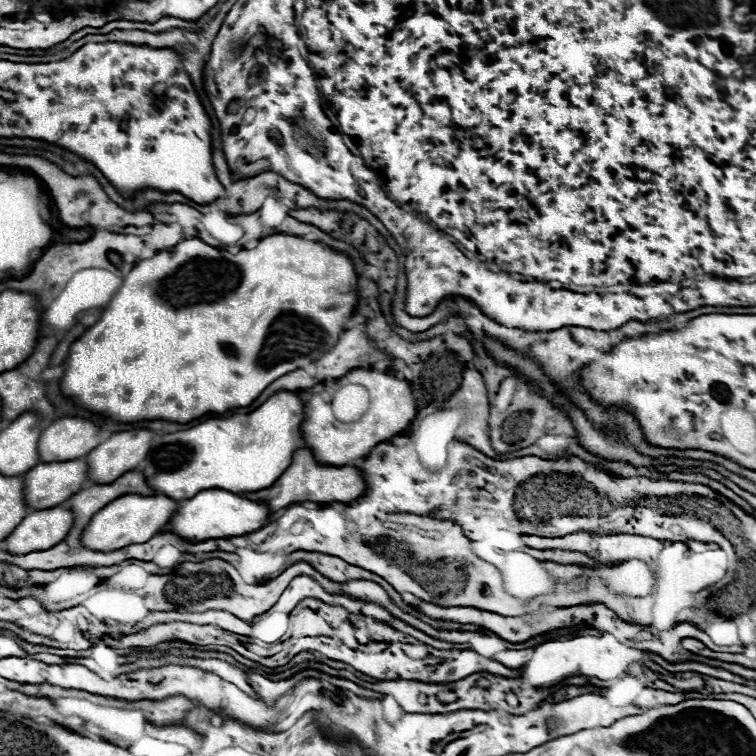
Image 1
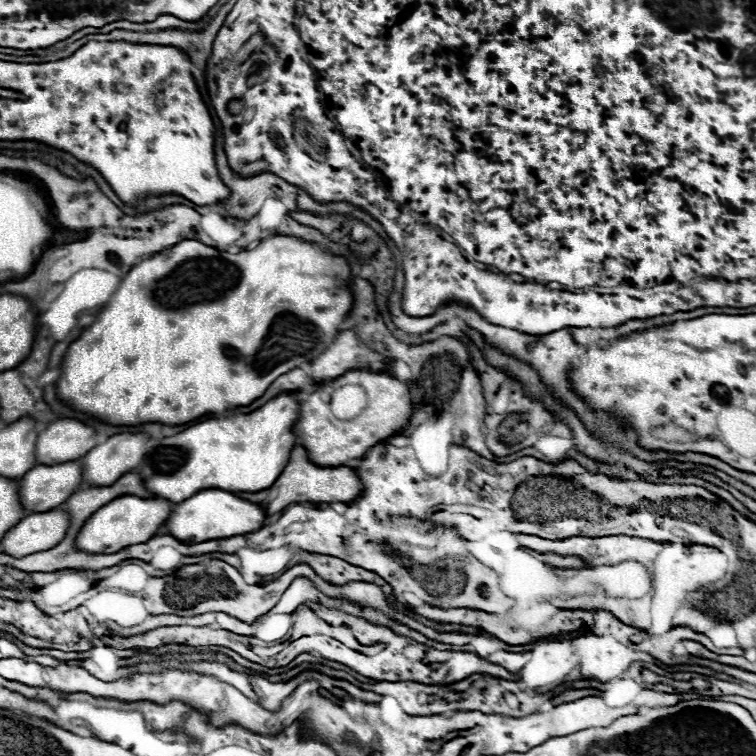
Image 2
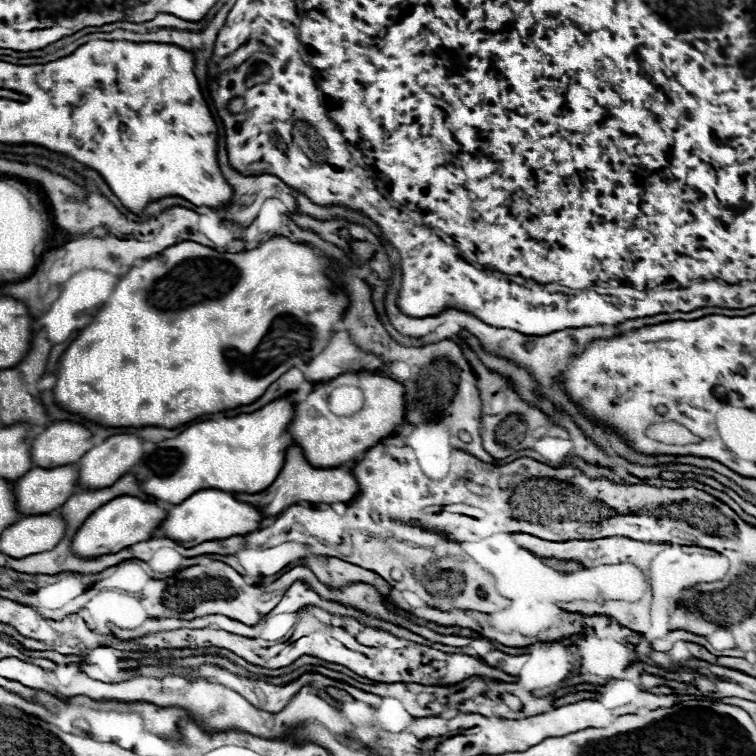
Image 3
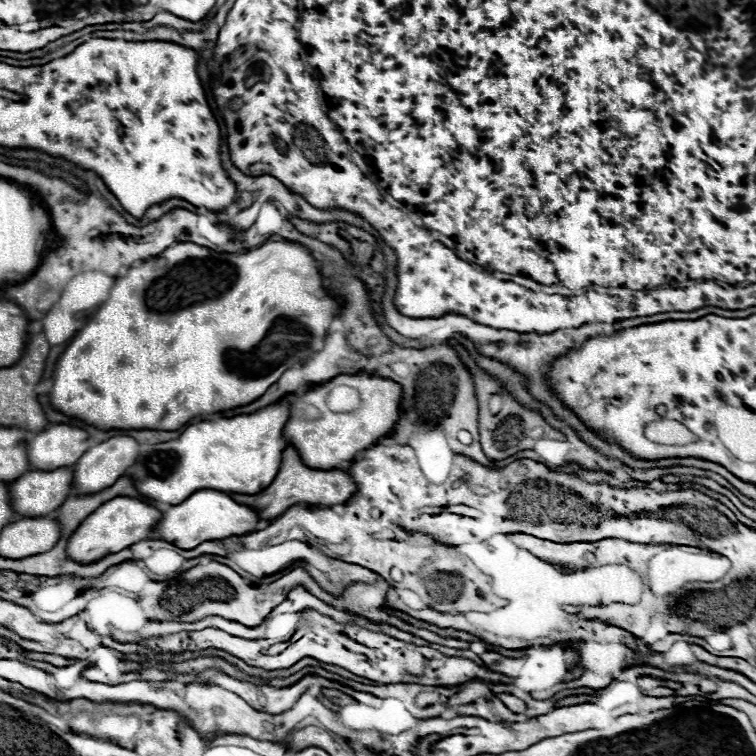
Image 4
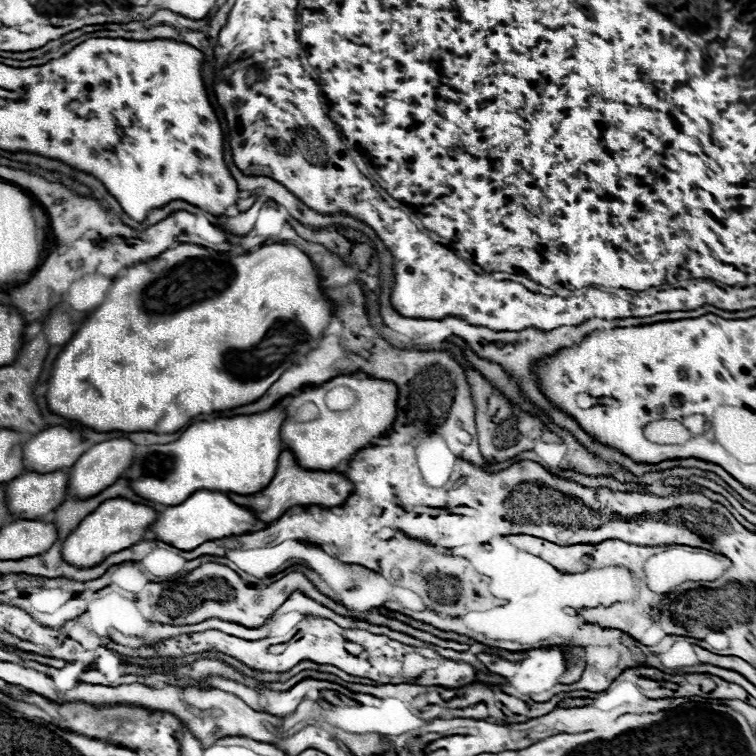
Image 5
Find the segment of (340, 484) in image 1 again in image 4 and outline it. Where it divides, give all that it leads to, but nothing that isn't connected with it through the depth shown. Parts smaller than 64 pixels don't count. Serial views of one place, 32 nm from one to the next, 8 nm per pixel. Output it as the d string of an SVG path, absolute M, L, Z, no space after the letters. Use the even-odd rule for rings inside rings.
M288 446L284 450L284 456L282 456L282 466L280 466L280 472L276 476L276 480L264 488L258 496L252 494L252 496L246 496L248 498L248 504L252 504L256 508L256 498L262 500L262 506L260 506L260 518L264 520L272 520L276 516L280 516L284 510L288 510L290 506L294 504L300 504L300 502L306 502L306 504L326 504L326 506L334 506L334 504L344 504L346 500L352 498L352 494L356 492L356 484L354 480L350 478L350 474L346 470L316 470L316 468L308 468L298 450ZM264 498L268 500L268 504L264 506Z

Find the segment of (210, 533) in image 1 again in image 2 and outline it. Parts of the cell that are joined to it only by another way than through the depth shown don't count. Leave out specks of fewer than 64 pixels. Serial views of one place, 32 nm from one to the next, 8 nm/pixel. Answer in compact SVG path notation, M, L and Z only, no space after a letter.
M202 490L194 494L192 498L180 502L174 506L170 518L166 520L162 532L168 532L170 536L176 536L184 542L204 542L204 540L216 540L216 538L228 538L228 536L242 536L248 532L256 532L256 528L262 528L266 520L266 508L248 500L242 500L226 490Z

